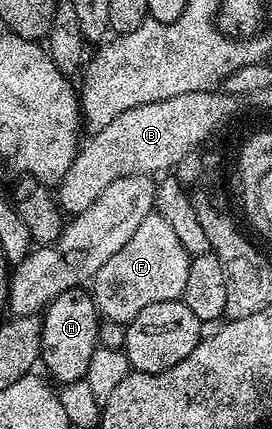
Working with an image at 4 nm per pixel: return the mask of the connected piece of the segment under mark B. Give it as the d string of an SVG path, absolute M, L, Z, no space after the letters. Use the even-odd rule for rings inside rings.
M202 89L189 95L173 95L173 99L161 99L157 103L145 103L141 107L133 107L129 111L121 111L117 119L105 123L105 127L94 130L91 138L84 140L78 146L78 153L68 169L68 173L57 185L57 204L64 214L74 215L85 211L109 183L115 179L128 177L129 175L156 175L164 171L171 171L183 161L187 155L198 150L203 140L214 129L219 129L235 113L236 98L226 91L208 91Z

